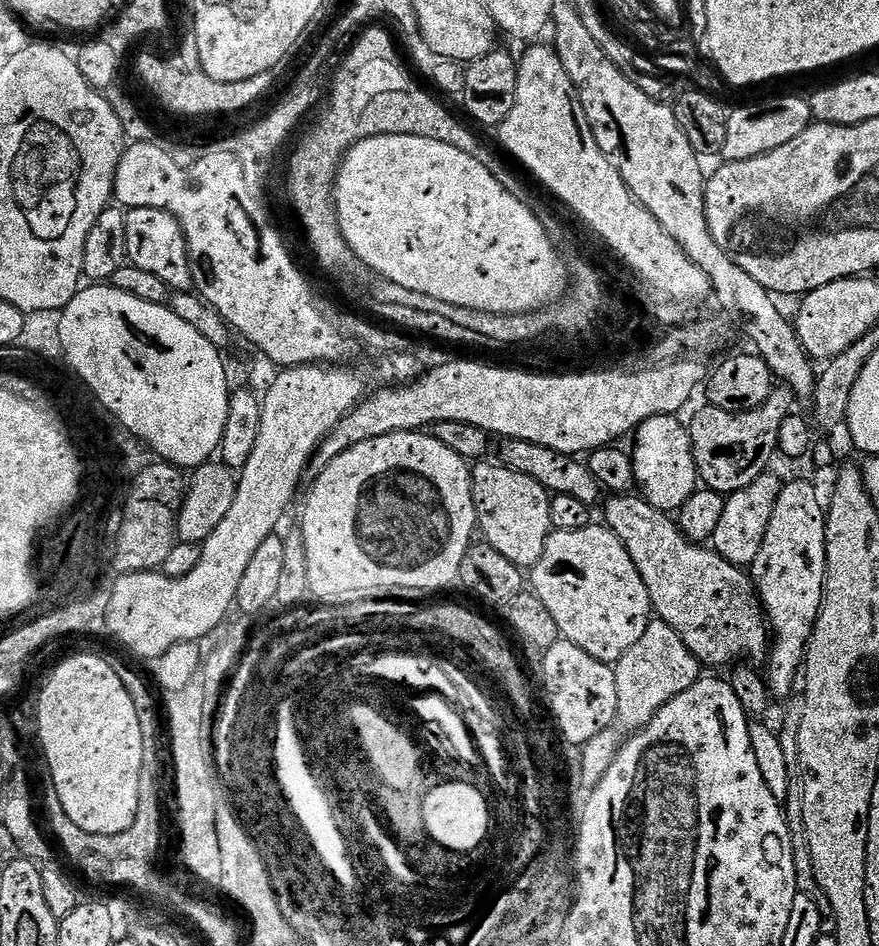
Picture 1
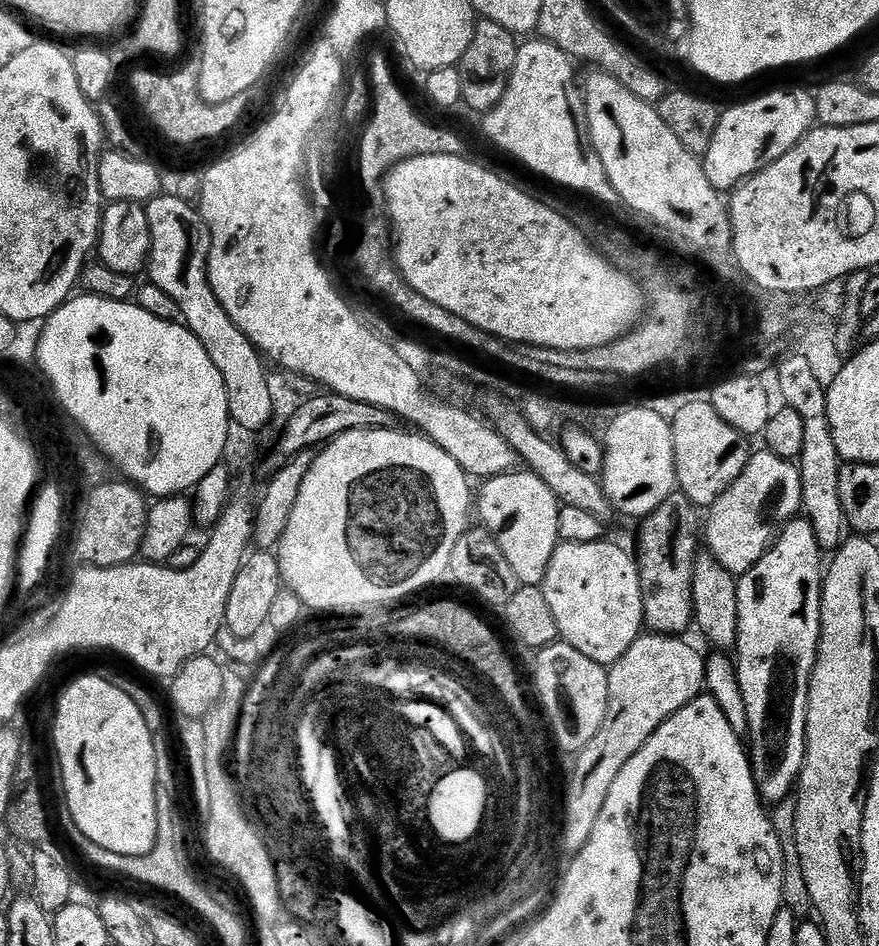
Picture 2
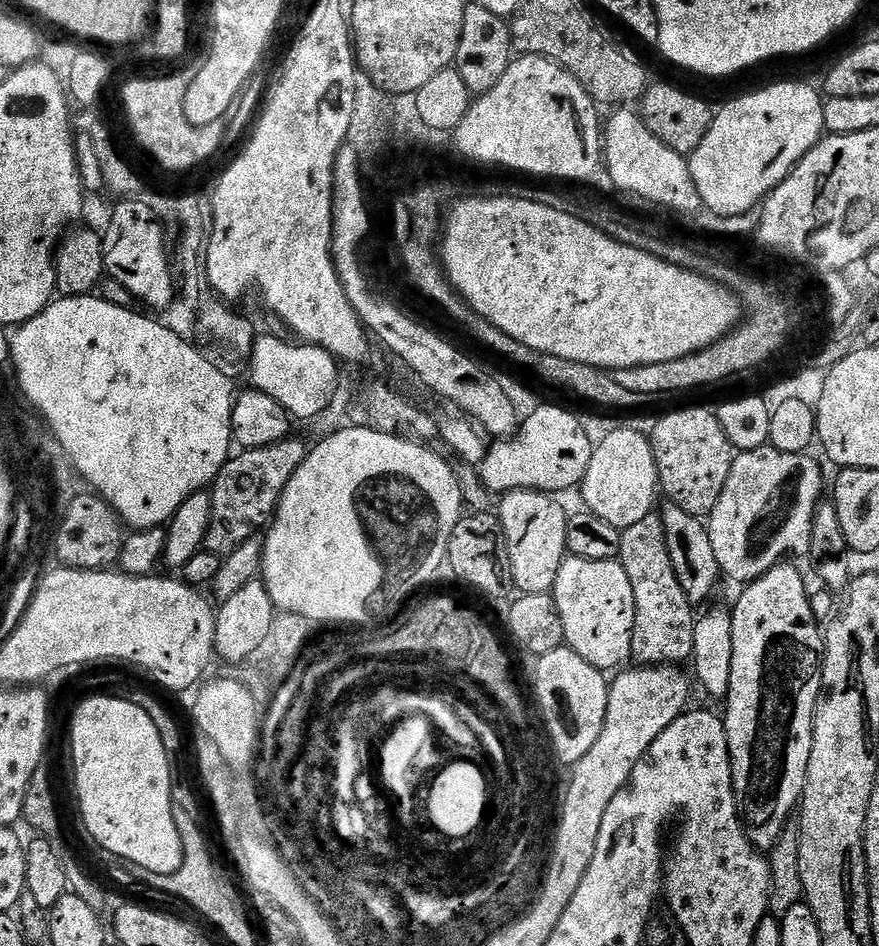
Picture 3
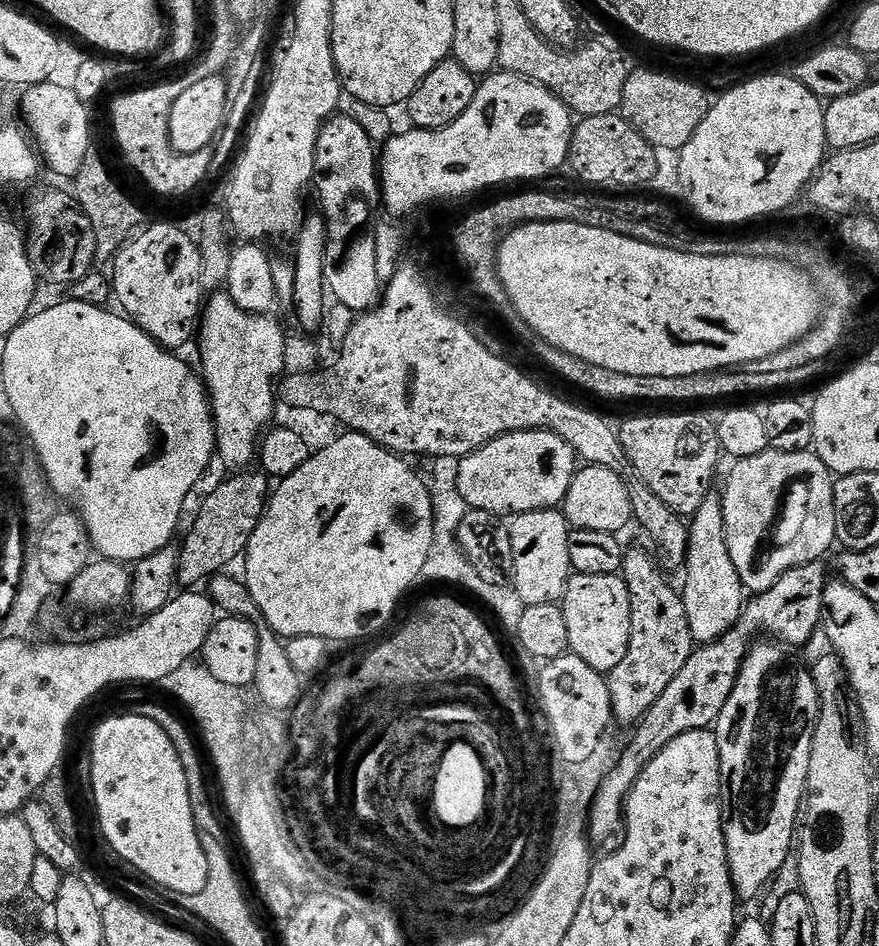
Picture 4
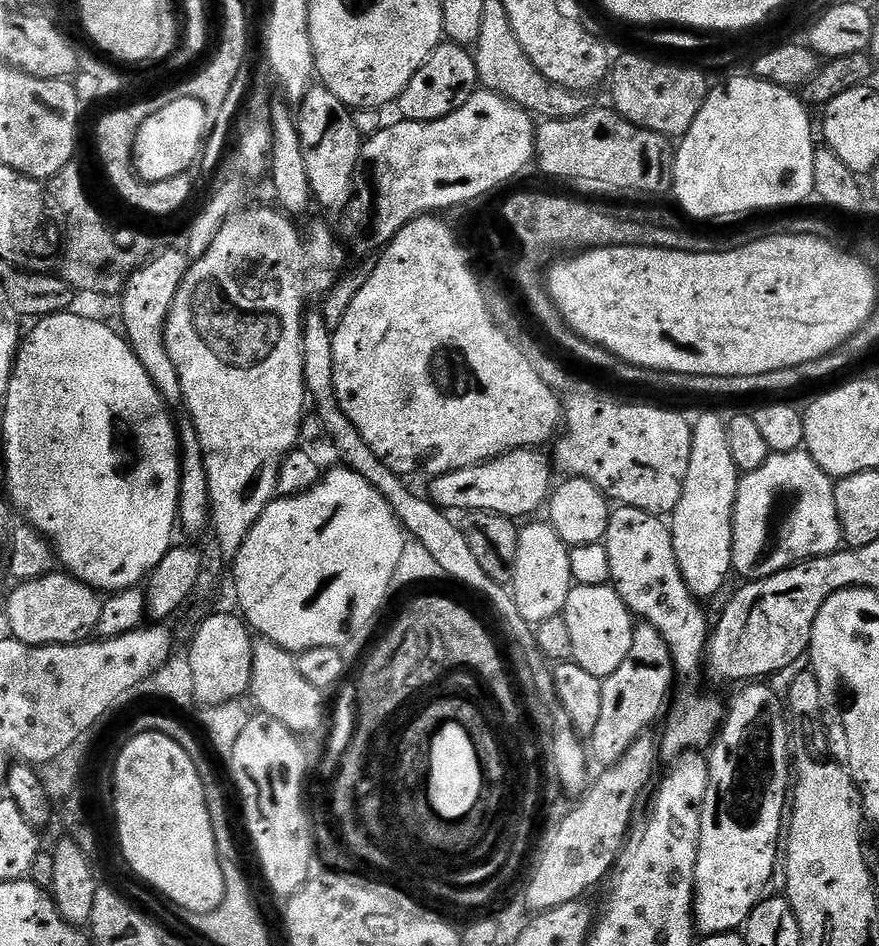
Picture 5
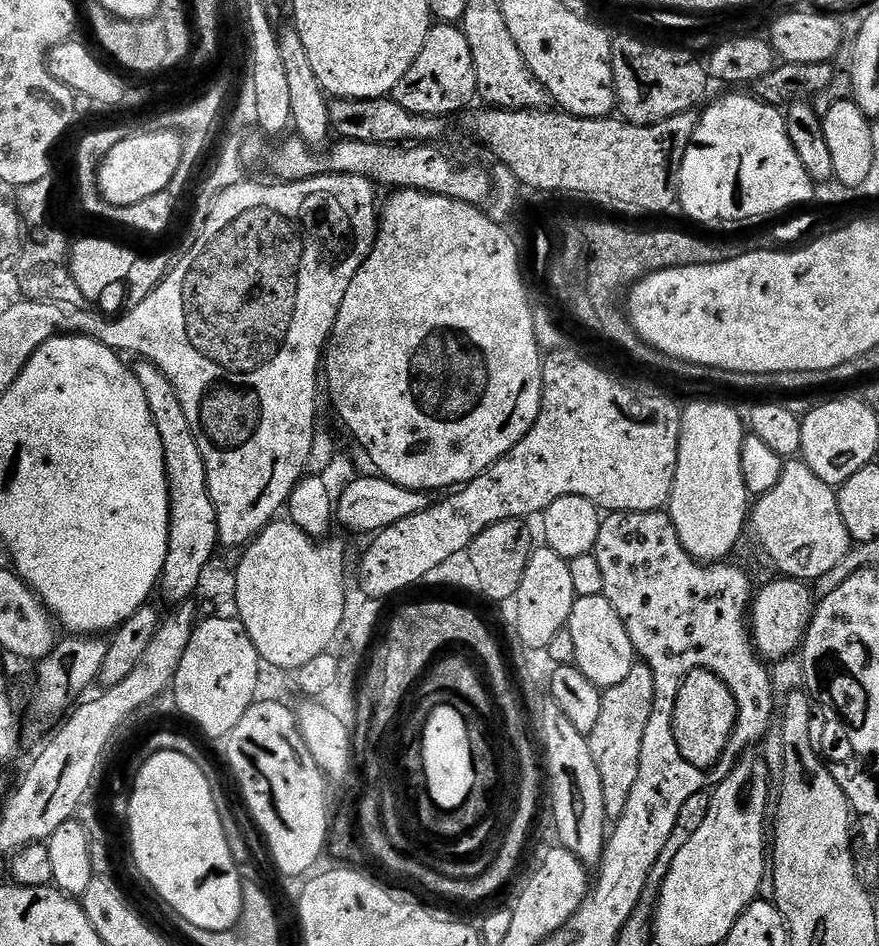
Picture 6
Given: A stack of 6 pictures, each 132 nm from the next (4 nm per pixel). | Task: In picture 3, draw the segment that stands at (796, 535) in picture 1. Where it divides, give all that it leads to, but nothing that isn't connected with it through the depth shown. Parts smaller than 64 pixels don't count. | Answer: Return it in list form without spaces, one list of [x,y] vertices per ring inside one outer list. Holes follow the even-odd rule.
[[[781,562],[775,568],[771,568],[765,576],[751,581],[748,588],[736,600],[736,608],[731,609],[732,633],[734,634],[734,666],[730,670],[730,690],[723,705],[722,719],[728,749],[732,759],[732,789],[736,795],[736,805],[740,811],[740,818],[744,821],[744,832],[751,838],[752,843],[761,850],[771,850],[779,840],[783,832],[784,824],[789,816],[797,811],[798,805],[804,795],[804,783],[806,782],[806,770],[810,766],[810,750],[812,749],[812,719],[816,713],[816,701],[820,698],[820,689],[824,687],[824,636],[822,624],[816,621],[816,612],[808,601],[808,588],[804,585],[804,576],[795,568],[792,562]]]

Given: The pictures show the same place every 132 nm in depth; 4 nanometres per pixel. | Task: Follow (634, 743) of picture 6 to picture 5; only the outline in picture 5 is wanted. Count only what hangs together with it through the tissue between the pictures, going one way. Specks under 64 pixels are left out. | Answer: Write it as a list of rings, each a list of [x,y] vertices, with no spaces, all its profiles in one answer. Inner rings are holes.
[[[637,623],[632,629],[630,654],[626,654],[622,666],[618,666],[614,674],[600,682],[602,707],[598,726],[594,726],[590,737],[590,752],[595,759],[597,756],[601,760],[601,765],[617,764],[636,739],[645,735],[648,727],[659,718],[672,692],[672,680],[676,679],[676,664],[672,661],[670,646],[666,646],[666,638],[662,638],[654,626]]]

